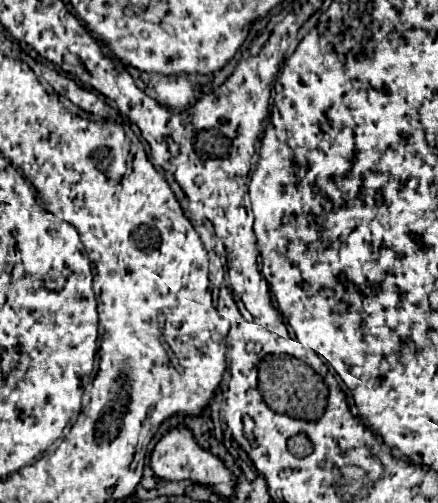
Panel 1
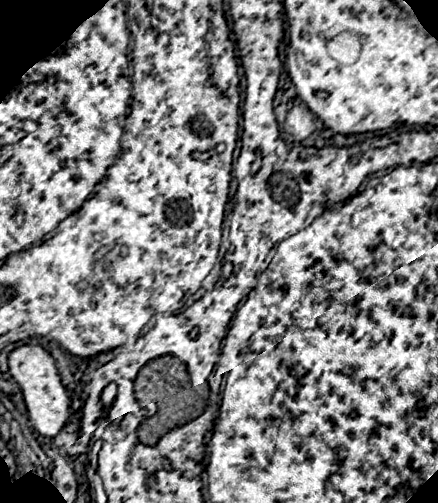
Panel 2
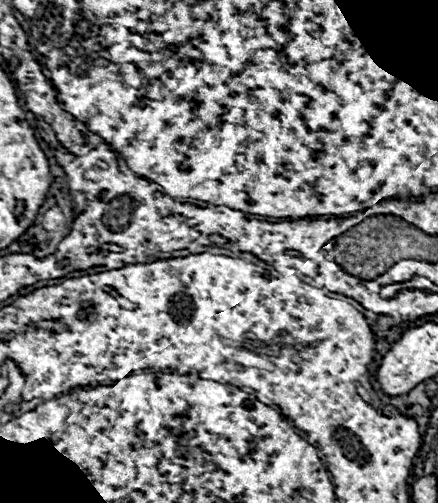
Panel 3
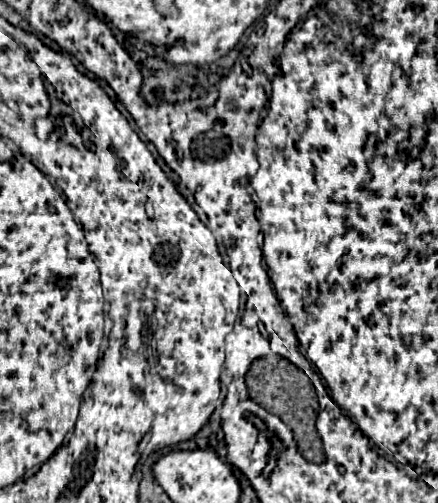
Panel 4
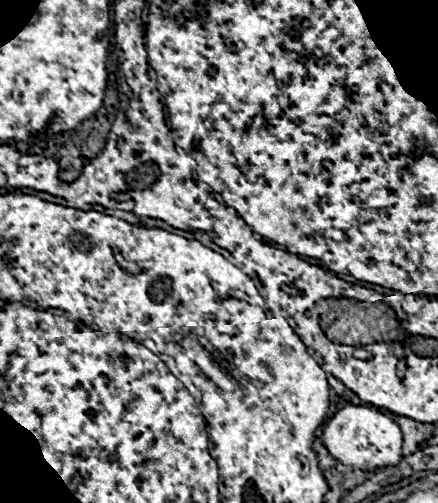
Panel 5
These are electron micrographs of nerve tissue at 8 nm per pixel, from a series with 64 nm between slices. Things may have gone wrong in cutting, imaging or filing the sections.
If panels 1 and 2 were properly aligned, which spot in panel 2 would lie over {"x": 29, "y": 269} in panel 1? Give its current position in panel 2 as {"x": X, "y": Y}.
{"x": 62, "y": 126}

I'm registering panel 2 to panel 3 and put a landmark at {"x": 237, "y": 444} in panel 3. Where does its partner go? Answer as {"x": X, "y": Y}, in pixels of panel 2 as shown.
{"x": 22, "y": 195}

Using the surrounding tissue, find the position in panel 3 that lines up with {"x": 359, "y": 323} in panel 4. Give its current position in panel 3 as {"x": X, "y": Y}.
{"x": 344, "y": 150}

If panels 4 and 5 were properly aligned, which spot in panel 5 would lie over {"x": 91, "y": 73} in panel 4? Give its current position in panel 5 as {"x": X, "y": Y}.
{"x": 14, "y": 194}

